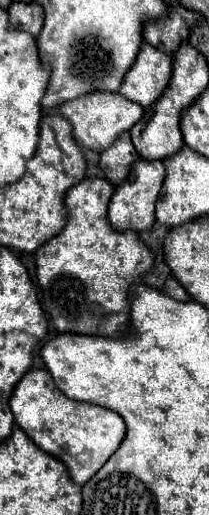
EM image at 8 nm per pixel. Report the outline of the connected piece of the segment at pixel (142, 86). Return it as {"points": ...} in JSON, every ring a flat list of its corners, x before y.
{"points":[[143,41,133,67,125,73,119,93,141,107,153,105,171,79,171,65,173,59,167,53]]}

